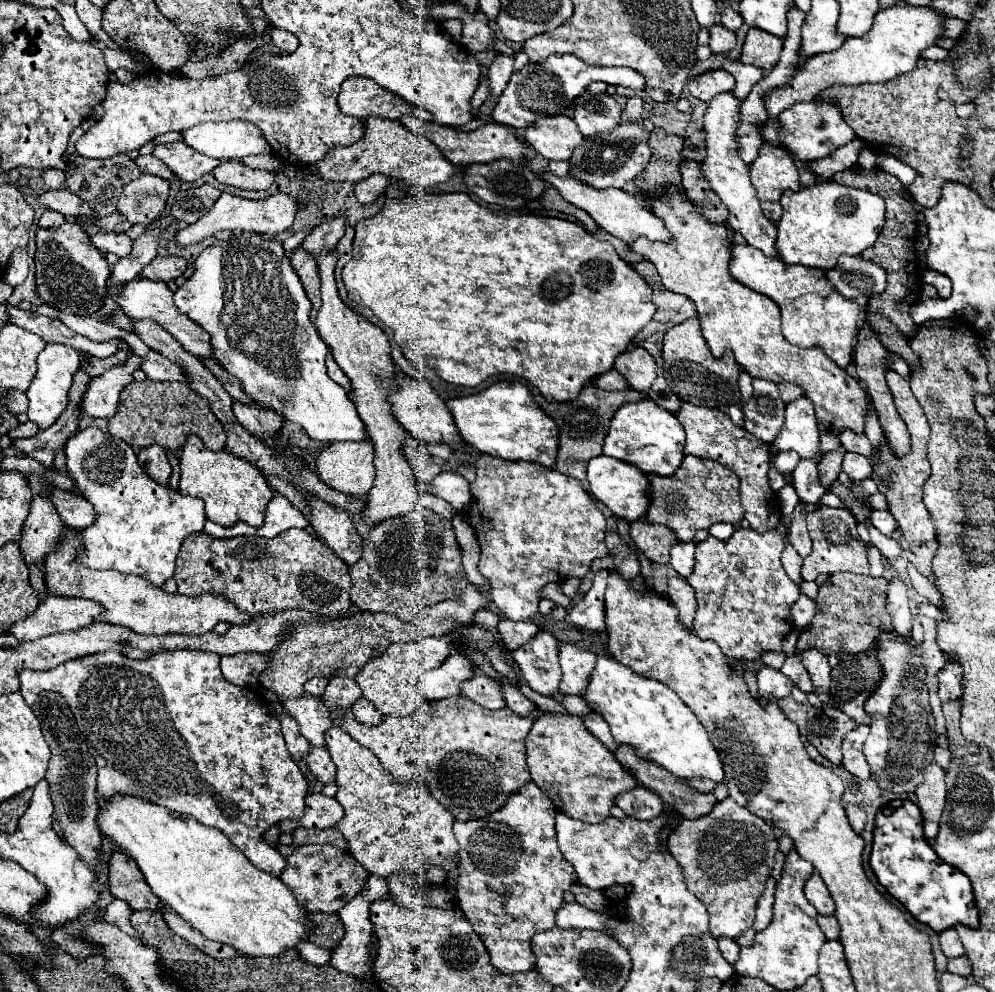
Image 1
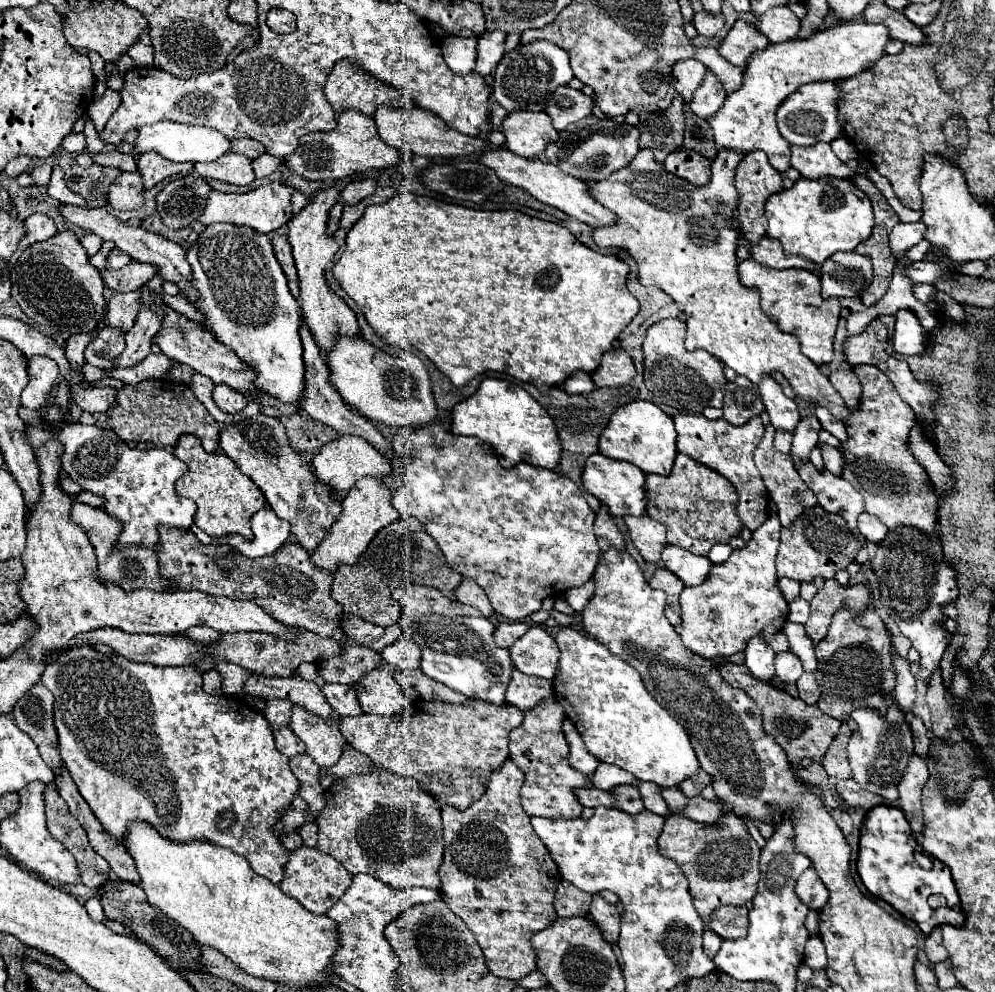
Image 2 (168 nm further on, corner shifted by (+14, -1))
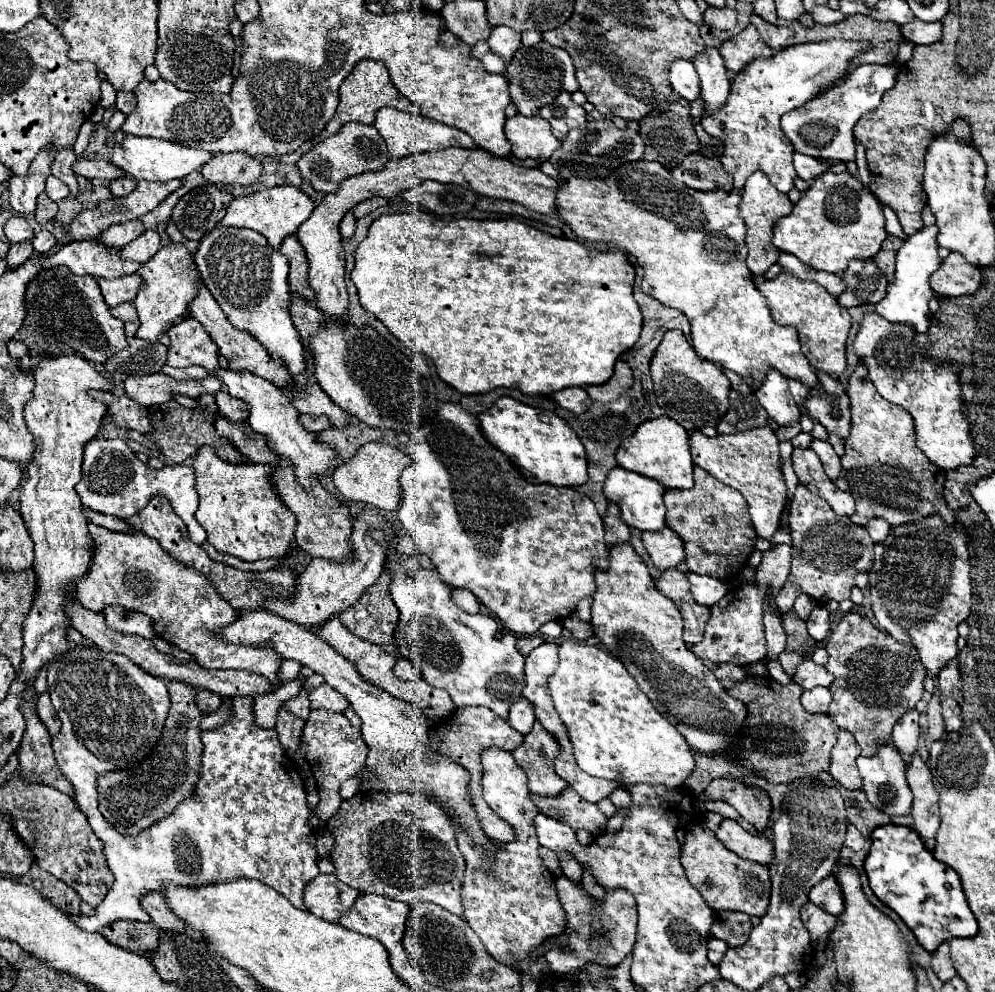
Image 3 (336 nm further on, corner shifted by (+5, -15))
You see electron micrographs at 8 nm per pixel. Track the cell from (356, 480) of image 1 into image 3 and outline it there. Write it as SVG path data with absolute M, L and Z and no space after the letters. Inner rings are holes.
M369 442L363 448L359 448L357 456L339 466L333 472L333 482L335 488L353 502L365 502L371 504L373 508L379 510L395 510L401 504L401 484L399 476L401 472L411 464L411 456L405 454L399 448L393 448L389 444L379 444L379 442Z

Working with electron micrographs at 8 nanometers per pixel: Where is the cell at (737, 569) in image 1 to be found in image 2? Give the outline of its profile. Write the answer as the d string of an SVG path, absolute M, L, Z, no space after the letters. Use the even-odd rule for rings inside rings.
M772 514L768 520L754 530L752 538L744 548L732 550L724 564L714 564L710 574L700 586L688 586L680 594L682 642L702 658L718 660L728 658L746 648L746 642L754 636L762 636L766 642L772 634L780 632L786 618L788 602L778 590L776 576L776 552L780 544L780 522Z

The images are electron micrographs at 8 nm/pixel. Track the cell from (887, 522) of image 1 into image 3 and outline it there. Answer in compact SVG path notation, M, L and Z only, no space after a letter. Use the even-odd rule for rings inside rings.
M873 516L869 522L867 522L867 532L871 534L871 540L873 542L883 542L885 538L887 538L887 532L889 532L889 524L887 524L887 520L881 520L879 516Z

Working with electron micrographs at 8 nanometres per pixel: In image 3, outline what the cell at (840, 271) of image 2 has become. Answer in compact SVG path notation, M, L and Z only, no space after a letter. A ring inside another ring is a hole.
M851 260L843 276L847 280L847 292L837 298L841 306L875 306L883 300L887 278L873 260Z

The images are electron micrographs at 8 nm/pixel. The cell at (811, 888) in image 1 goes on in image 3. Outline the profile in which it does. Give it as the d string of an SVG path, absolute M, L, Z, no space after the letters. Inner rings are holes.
M827 876L823 878L819 884L815 884L809 892L809 900L813 904L817 904L819 908L823 908L825 912L839 916L845 910L845 902L843 902L843 892L839 882L835 880L835 876Z

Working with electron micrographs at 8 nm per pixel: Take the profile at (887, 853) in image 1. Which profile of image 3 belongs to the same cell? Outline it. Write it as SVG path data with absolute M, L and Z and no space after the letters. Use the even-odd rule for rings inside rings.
M895 824L875 828L871 850L865 858L865 872L875 896L899 914L927 952L935 952L949 938L971 938L977 934L977 920L965 900L957 872L935 860L913 828Z

